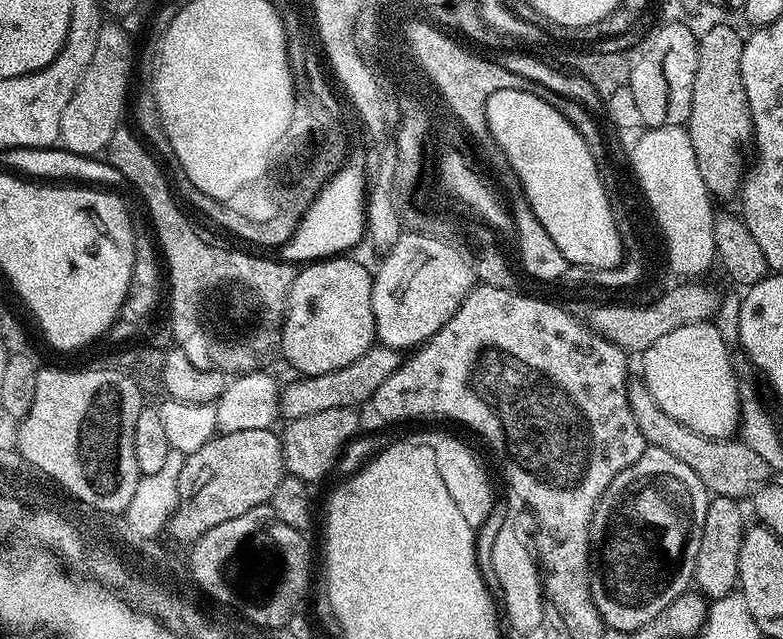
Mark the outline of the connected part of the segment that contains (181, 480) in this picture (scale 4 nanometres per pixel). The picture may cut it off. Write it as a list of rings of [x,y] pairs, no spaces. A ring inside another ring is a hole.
[[[272,428],[262,430],[238,430],[216,434],[196,452],[185,455],[182,474],[178,478],[178,494],[176,509],[172,511],[170,533],[185,546],[200,539],[206,530],[218,526],[222,522],[230,522],[230,518],[238,518],[238,514],[246,514],[246,510],[254,510],[267,505],[272,499],[278,482],[284,479],[284,445],[279,435],[275,436]]]

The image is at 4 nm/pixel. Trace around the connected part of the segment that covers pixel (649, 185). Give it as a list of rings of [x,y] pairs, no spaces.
[[[666,126],[641,131],[634,142],[634,154],[630,157],[630,164],[633,174],[636,175],[636,184],[640,187],[640,192],[644,195],[661,234],[664,235],[664,248],[668,251],[669,266],[674,271],[681,272],[684,275],[681,277],[699,277],[699,272],[706,271],[717,259],[712,226],[714,200],[708,187],[702,182],[702,174],[698,174],[698,158],[694,158],[694,146],[690,146],[687,127]]]

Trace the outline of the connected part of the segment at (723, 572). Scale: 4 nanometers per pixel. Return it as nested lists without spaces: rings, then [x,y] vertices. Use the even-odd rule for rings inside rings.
[[[712,496],[706,506],[706,522],[702,525],[702,542],[698,545],[698,558],[692,579],[695,591],[709,601],[733,595],[740,579],[738,558],[746,531],[744,512],[740,506],[740,500],[731,500],[725,496]]]

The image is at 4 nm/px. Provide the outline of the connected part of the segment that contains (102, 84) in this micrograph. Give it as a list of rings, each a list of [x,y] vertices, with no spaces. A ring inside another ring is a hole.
[[[104,22],[98,30],[98,42],[84,76],[66,103],[60,119],[59,143],[78,155],[95,157],[108,147],[114,130],[121,127],[124,103],[128,100],[128,79],[132,76],[132,44],[123,23]]]

